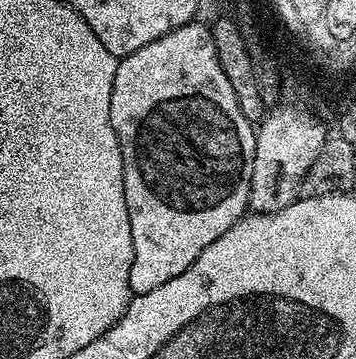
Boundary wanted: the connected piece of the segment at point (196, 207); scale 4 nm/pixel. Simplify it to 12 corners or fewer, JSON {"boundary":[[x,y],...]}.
{"boundary":[[198,19],[121,58],[130,292],[247,212],[255,126]]}

